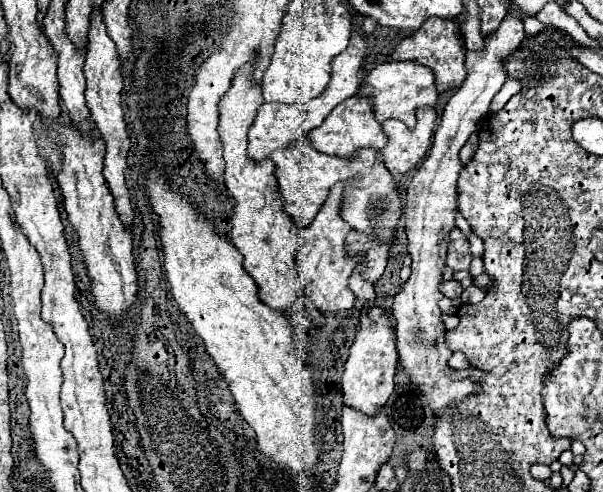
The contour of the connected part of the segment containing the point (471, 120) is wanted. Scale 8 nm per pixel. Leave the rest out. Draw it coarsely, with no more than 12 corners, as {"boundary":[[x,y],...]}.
{"boundary":[[503,18],[469,50],[403,206],[411,276],[393,298],[399,368],[433,414],[477,394],[453,380],[439,286],[459,150],[525,38]]}

